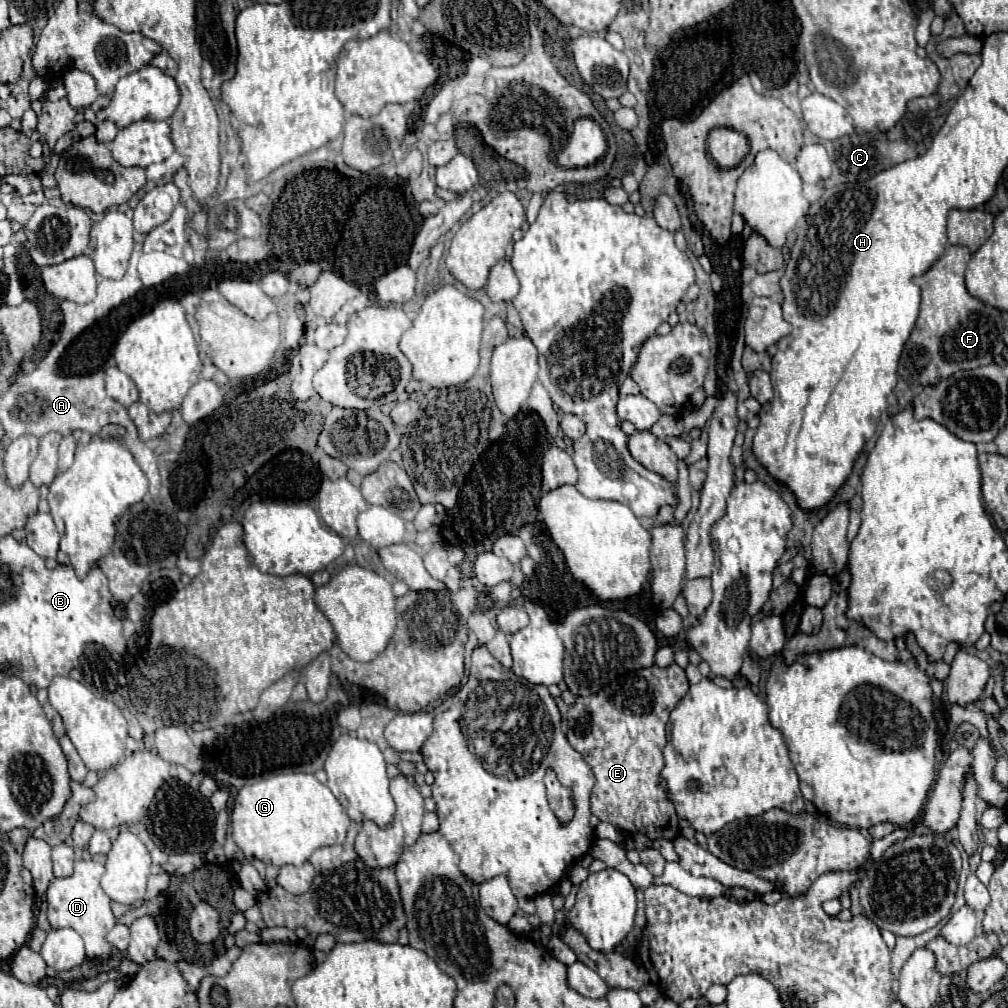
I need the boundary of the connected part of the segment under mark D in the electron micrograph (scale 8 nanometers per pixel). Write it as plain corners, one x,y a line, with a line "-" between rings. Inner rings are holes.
77,860
75,872
69,878
55,878
47,888
47,918
53,928
73,928
85,942
87,960
109,960
115,952
113,944
107,942
107,932
117,924
111,912
111,898
101,890
99,880
103,876
103,864
93,860

